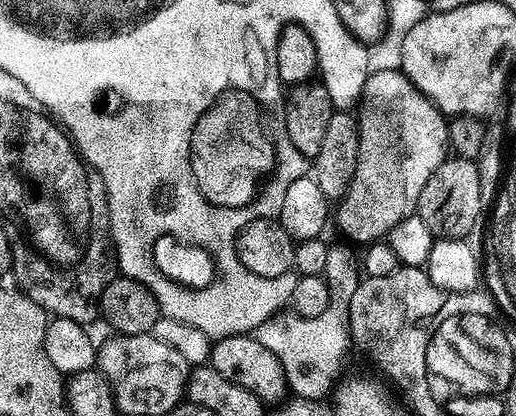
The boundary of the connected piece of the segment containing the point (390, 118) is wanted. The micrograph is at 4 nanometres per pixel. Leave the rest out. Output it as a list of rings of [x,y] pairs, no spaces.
[[[399,68],[371,71],[365,77],[359,110],[358,168],[354,168],[350,188],[339,199],[340,207],[335,207],[334,226],[336,222],[352,242],[371,244],[387,239],[398,220],[416,213],[426,180],[449,157],[448,122]]]

